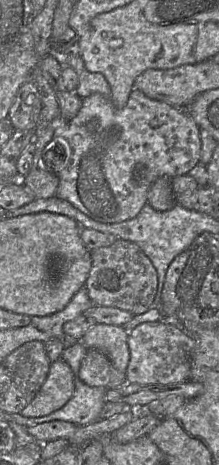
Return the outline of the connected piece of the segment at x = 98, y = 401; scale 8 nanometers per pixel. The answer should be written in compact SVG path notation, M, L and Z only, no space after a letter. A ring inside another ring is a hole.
M76 378L75 391L72 398L60 409L42 417L25 417L25 426L34 426L50 421L67 421L78 426L94 423L100 419L100 414L106 404L107 389L92 387Z

